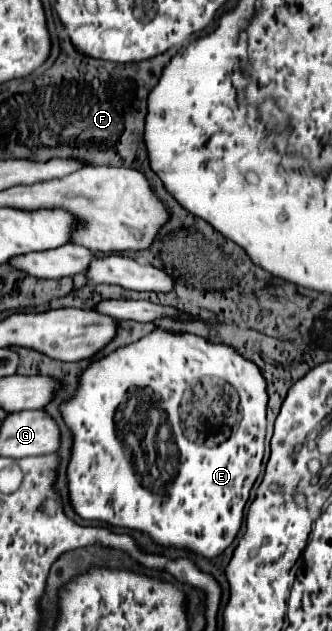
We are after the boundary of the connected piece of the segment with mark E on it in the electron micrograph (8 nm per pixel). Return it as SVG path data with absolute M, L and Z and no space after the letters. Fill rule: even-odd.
M155 328L141 340L129 346L121 346L99 360L93 360L85 370L79 372L77 390L71 396L71 400L59 406L73 438L71 456L67 464L69 504L83 520L97 520L115 528L137 530L149 536L157 546L185 550L203 558L215 558L239 534L243 524L243 508L261 472L261 462L265 452L267 400L269 394L267 394L265 378L261 370L257 370L255 362L241 358L241 354L233 350L233 346L225 346L223 342L207 342L207 338L189 332L173 334L171 330ZM147 394L155 394L159 398L159 408L167 414L167 430L163 430L165 414L157 408L157 398L149 398ZM155 422L159 422L159 428L165 432L163 436L171 438L171 446L167 442L163 444L157 440L157 448L153 452L153 464L151 464L153 480L149 480L147 478L149 474L143 476L137 474L139 472L137 462L133 462L133 450L135 450L133 438L137 440L137 436L151 432L151 426Z

